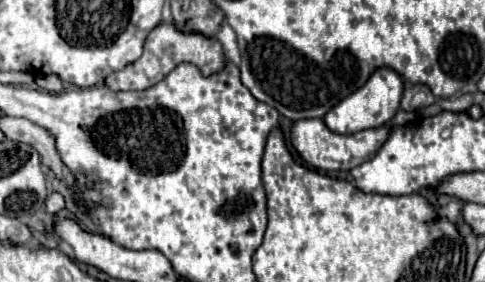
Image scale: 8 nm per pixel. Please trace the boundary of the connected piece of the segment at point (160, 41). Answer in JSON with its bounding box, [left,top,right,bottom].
[106,22,228,92]

